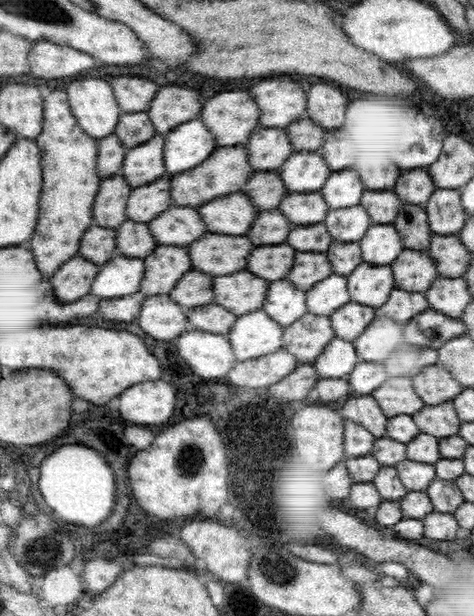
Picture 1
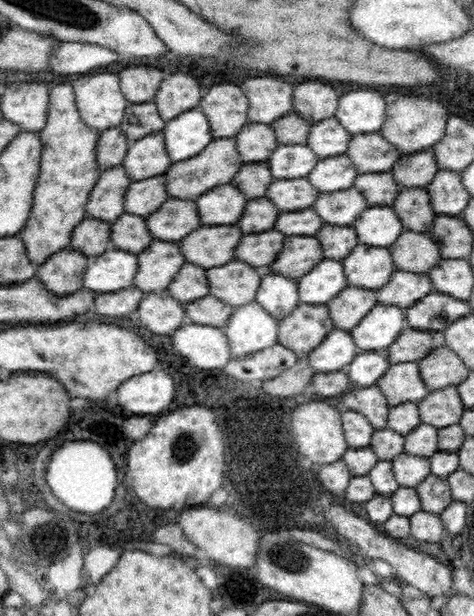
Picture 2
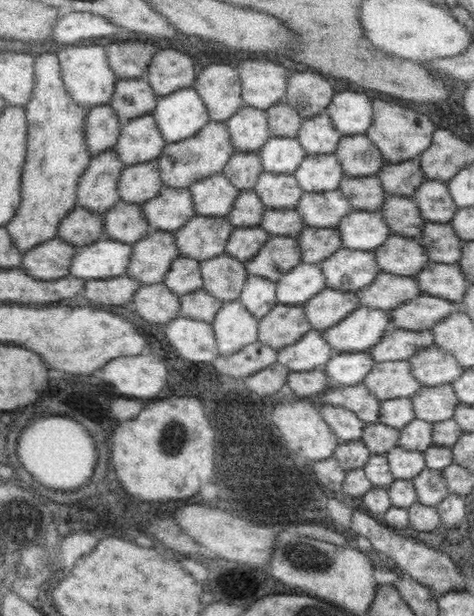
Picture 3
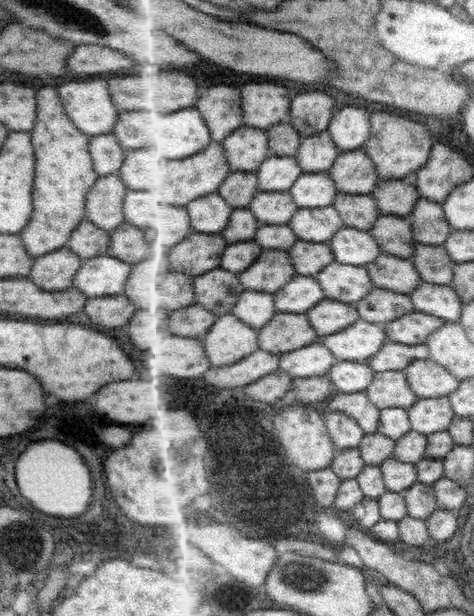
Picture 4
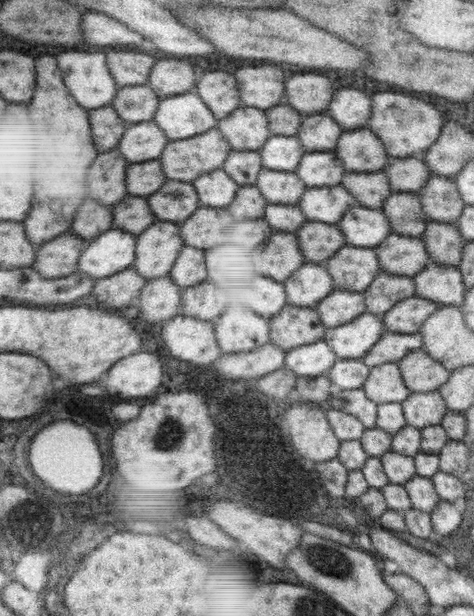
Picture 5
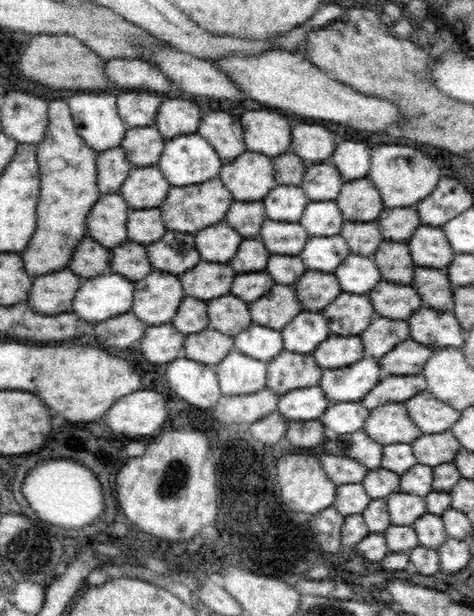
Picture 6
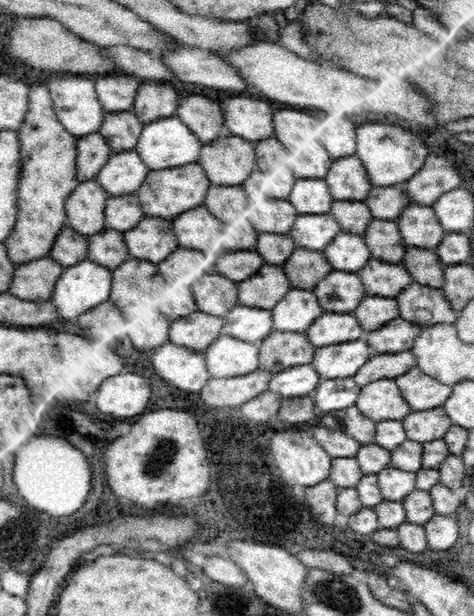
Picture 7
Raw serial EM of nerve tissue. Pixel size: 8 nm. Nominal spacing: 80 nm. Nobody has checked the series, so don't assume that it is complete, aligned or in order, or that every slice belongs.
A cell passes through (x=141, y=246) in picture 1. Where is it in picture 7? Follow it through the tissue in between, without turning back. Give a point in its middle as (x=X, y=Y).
(x=111, y=249)

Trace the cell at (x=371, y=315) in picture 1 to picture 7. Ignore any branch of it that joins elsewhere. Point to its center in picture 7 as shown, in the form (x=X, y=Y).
(x=332, y=329)

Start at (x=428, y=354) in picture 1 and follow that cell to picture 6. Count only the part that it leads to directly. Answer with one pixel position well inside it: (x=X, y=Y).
(x=392, y=389)

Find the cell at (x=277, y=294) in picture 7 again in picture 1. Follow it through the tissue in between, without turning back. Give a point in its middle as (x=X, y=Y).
(x=310, y=268)

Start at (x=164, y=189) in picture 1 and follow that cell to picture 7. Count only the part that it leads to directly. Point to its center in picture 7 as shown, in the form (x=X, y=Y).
(x=125, y=213)

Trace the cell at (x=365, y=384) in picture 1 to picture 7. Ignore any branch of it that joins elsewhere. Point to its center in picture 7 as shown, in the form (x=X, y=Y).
(x=331, y=396)

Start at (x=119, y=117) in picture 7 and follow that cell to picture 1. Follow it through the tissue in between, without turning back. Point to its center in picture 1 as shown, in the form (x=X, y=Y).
(x=134, y=130)

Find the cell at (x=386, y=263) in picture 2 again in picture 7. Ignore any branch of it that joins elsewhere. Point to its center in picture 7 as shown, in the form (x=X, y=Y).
(x=342, y=293)

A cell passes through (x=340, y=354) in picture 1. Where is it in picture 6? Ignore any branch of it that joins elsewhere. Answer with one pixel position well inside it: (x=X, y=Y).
(x=309, y=404)

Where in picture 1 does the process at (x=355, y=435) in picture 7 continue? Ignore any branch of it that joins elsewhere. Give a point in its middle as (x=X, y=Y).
(x=364, y=410)

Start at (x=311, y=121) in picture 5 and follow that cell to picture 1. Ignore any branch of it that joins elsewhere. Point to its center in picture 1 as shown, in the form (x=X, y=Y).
(x=339, y=150)

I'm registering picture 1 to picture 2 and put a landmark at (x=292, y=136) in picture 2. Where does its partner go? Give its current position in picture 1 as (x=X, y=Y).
(x=302, y=144)

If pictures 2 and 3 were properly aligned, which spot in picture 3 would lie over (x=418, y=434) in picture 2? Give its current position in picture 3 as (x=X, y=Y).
(x=415, y=428)

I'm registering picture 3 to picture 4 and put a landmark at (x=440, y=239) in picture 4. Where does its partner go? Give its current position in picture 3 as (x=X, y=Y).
(x=441, y=219)

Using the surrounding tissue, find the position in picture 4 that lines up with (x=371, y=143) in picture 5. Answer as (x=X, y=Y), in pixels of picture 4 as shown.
(x=358, y=166)

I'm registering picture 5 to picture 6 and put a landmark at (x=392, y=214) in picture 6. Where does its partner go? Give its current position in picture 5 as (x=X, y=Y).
(x=392, y=166)

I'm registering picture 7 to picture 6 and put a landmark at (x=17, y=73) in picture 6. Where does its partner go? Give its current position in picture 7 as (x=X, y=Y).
(x=1, y=56)

